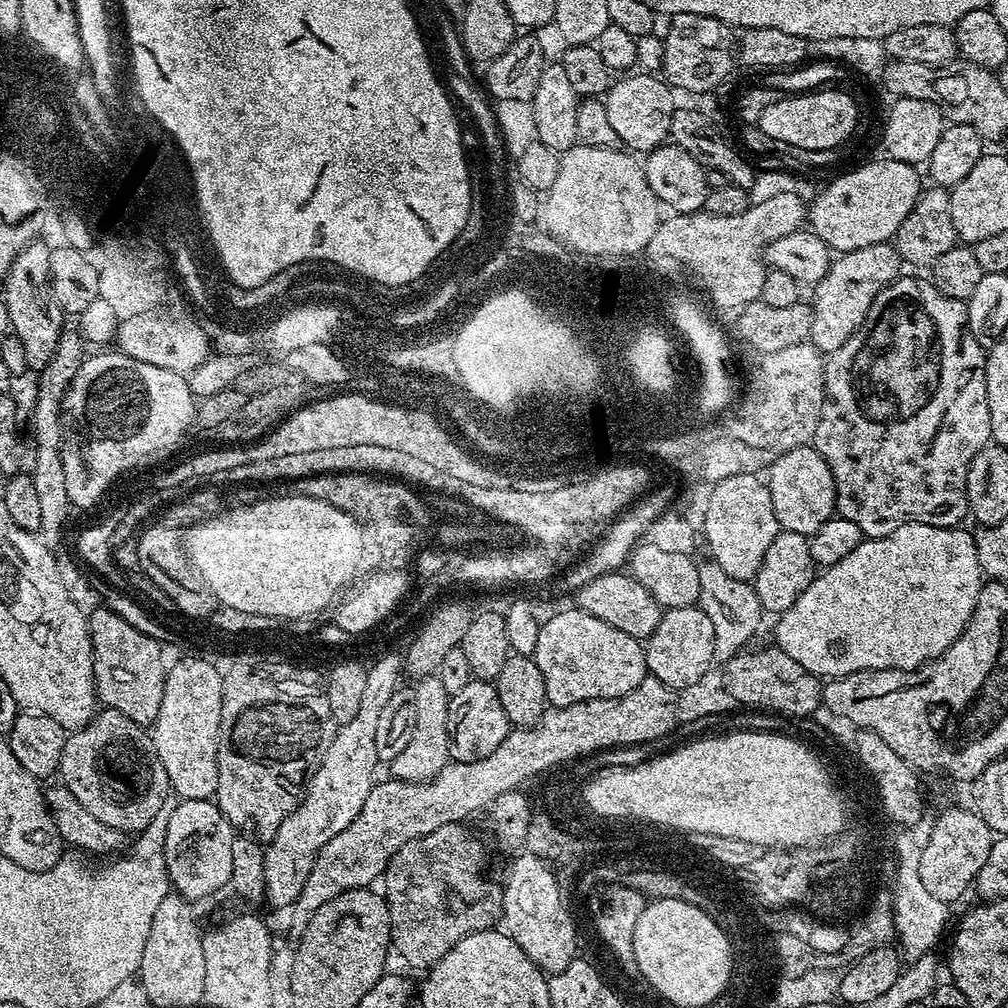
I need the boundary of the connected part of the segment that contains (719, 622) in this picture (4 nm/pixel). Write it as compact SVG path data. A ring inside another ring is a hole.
M714 562L701 563L699 569L704 572L704 592L699 596L698 604L714 626L716 649L712 658L716 662L726 662L741 651L747 645L744 643L759 630L760 616L762 617L760 599L751 583L730 578L726 570L722 570L722 566Z

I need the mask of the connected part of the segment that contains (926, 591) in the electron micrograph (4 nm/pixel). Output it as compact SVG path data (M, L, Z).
M907 524L898 526L888 536L883 536L881 540L865 538L860 545L854 548L850 554L846 555L834 566L823 569L795 600L794 606L779 615L774 634L775 645L788 654L790 658L798 662L800 666L810 673L814 673L818 678L835 679L837 676L845 676L848 673L862 673L869 670L879 670L881 668L907 668L909 670L919 668L921 664L928 663L936 656L941 656L952 643L962 634L966 622L976 605L976 599L980 593L982 583L982 571L975 554L975 538L971 531L964 529L964 526L954 528L939 528L938 526L926 526L925 524Z

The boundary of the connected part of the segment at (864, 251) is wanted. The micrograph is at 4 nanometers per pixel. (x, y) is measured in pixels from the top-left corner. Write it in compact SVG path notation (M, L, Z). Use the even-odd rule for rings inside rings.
M891 243L862 246L858 250L839 253L826 274L815 284L813 292L816 293L810 299L810 343L815 351L831 354L838 350L838 346L842 346L842 342L846 342L846 338L858 330L876 295L901 275L900 268L901 258Z

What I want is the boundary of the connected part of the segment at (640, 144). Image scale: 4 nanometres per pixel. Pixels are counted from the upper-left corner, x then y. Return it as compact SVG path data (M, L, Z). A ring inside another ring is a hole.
M634 74L621 75L602 99L606 106L606 118L610 118L612 129L618 134L621 145L633 153L647 154L669 139L674 110L678 107L677 93L659 75L632 75Z

